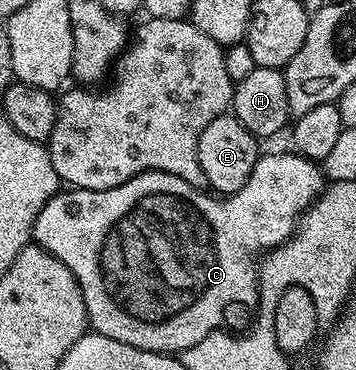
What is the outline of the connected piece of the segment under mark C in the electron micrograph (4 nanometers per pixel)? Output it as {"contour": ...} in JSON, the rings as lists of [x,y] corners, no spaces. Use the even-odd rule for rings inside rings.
{"contour":[[[293,150],[274,152],[271,156],[259,155],[256,166],[248,178],[248,182],[239,192],[229,198],[215,198],[209,191],[188,186],[184,178],[176,178],[163,172],[145,172],[128,182],[108,190],[84,190],[70,188],[60,190],[50,199],[49,207],[54,208],[54,245],[52,251],[68,270],[77,278],[86,299],[86,319],[89,327],[102,336],[116,338],[116,342],[124,342],[128,346],[136,346],[140,350],[160,352],[163,354],[181,354],[188,346],[196,346],[208,334],[219,330],[246,330],[251,327],[258,310],[258,270],[256,267],[257,254],[265,254],[272,248],[279,248],[285,240],[294,234],[302,213],[317,200],[324,187],[324,173],[317,163],[306,156],[299,156]]]}

